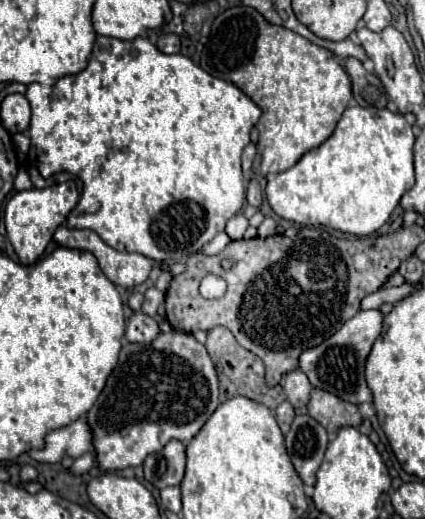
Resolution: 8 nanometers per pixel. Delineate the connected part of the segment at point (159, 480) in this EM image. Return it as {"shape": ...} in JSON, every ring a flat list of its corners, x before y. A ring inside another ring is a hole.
{"shape":[[175,439,169,441,163,451,145,459,143,469,145,479,157,489,179,485,185,473,185,445]]}

